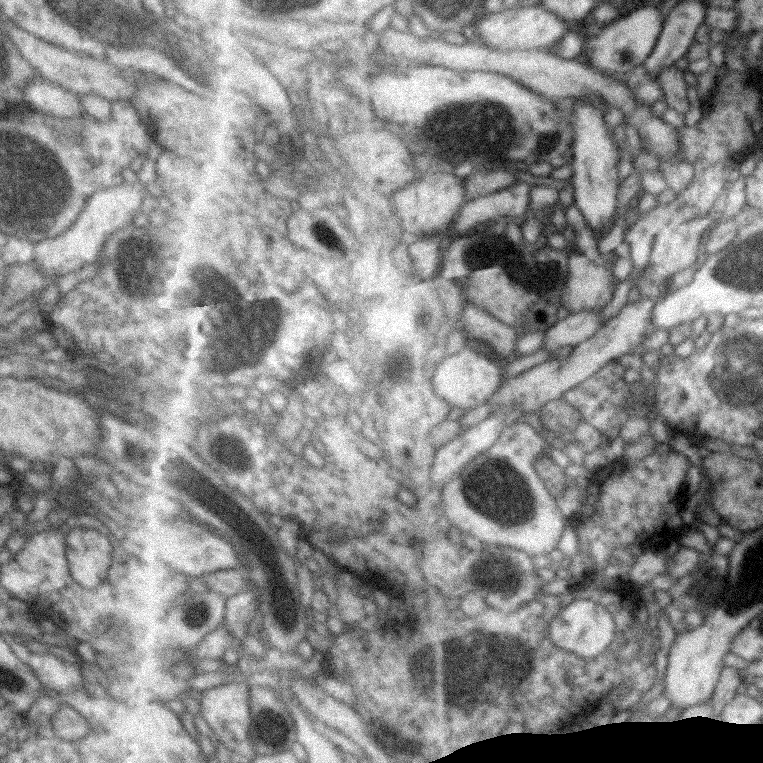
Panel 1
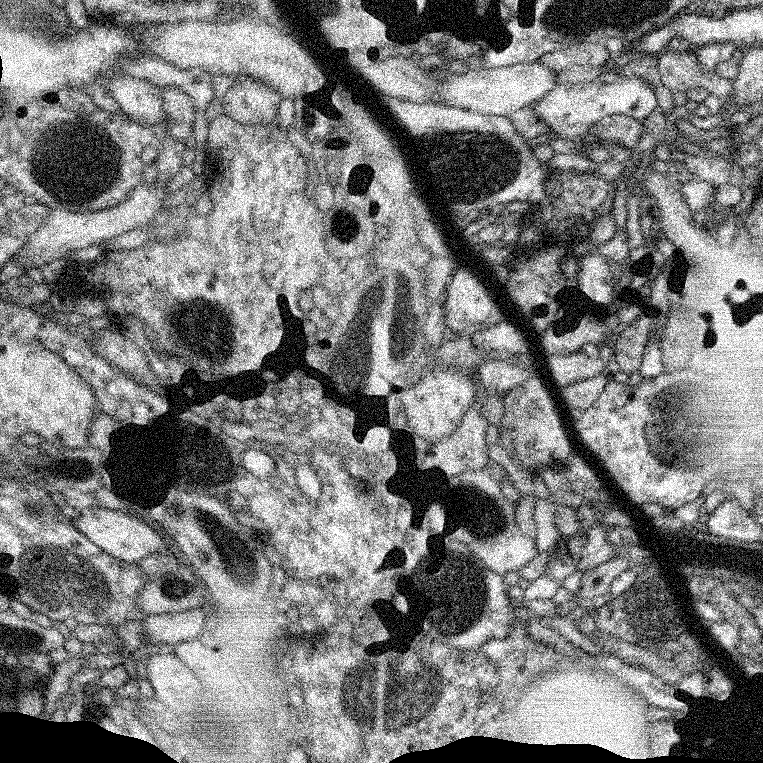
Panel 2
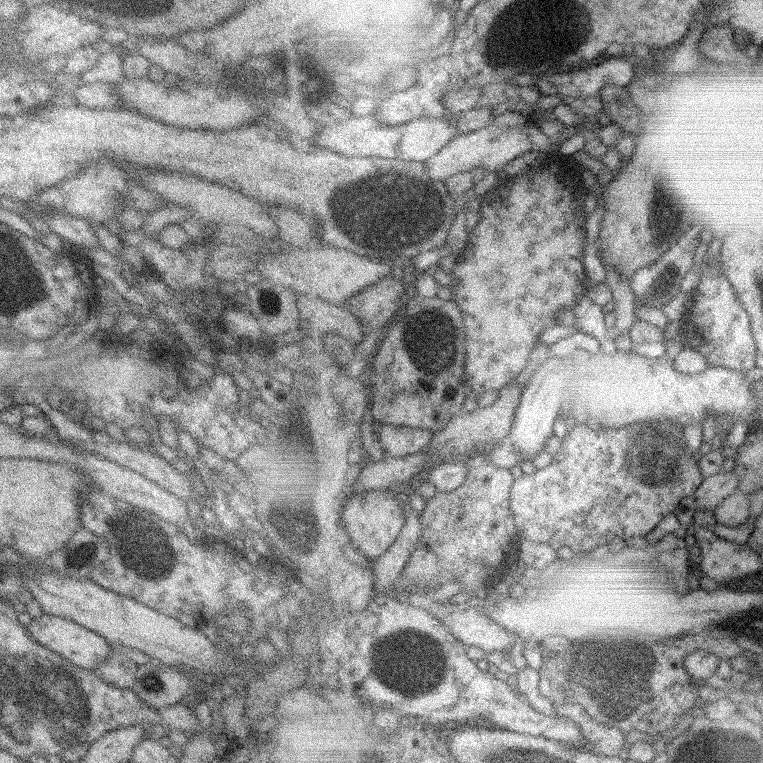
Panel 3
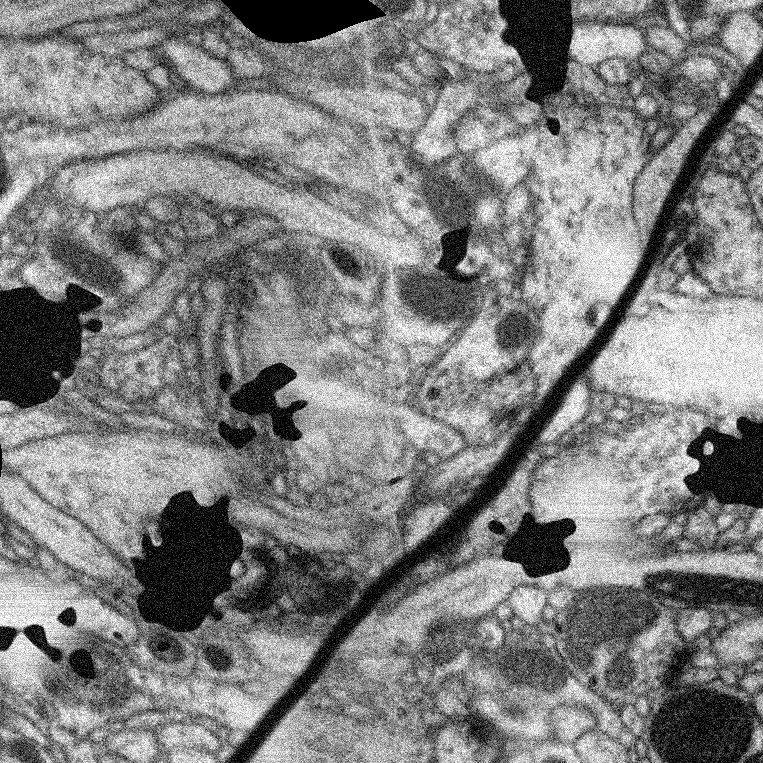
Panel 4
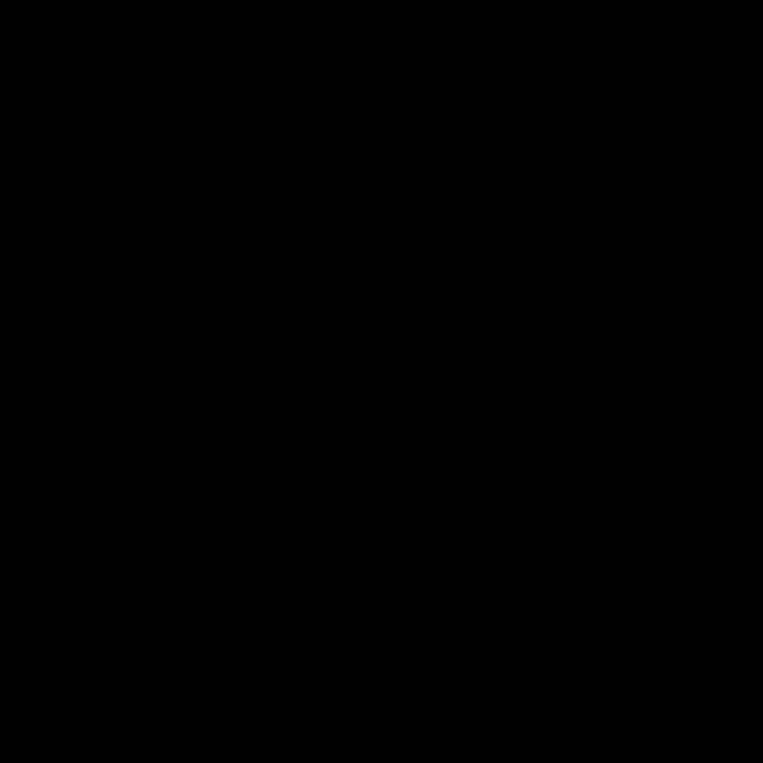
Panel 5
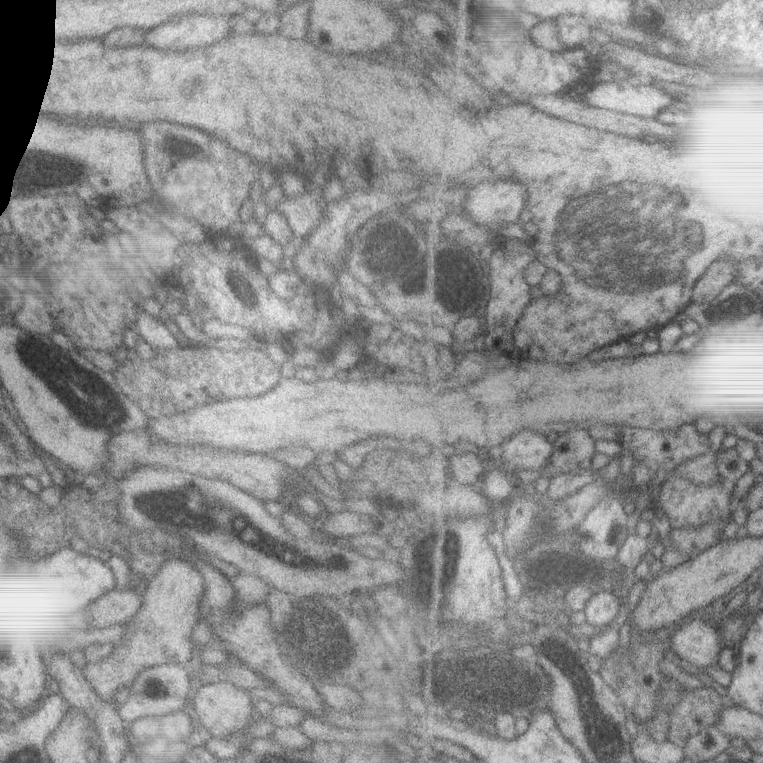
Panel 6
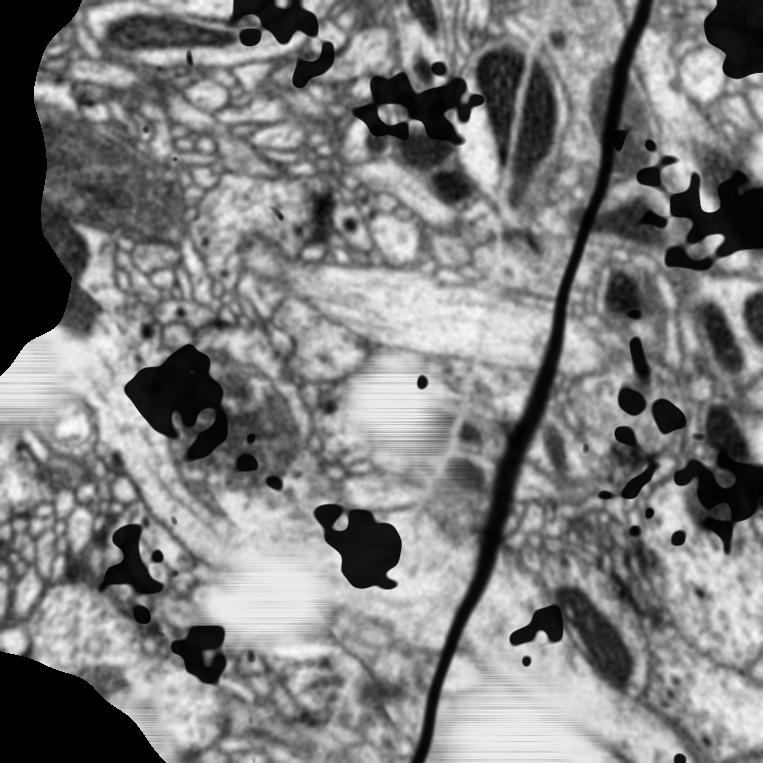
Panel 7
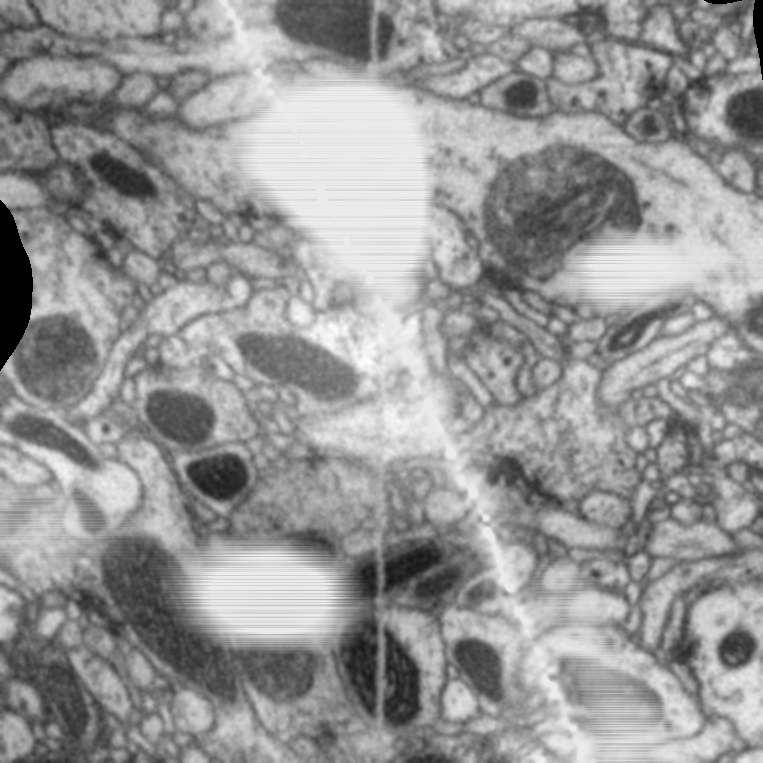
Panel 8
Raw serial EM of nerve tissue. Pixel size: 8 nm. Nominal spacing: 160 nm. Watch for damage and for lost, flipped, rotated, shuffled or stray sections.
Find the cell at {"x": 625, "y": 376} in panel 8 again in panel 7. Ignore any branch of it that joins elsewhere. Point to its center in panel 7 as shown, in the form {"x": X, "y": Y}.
{"x": 146, "y": 255}

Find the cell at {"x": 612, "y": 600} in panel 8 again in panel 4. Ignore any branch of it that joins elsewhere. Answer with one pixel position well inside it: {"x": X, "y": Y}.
{"x": 695, "y": 623}

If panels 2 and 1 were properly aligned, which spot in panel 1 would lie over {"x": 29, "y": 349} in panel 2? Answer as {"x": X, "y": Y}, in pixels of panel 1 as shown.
{"x": 65, "y": 393}

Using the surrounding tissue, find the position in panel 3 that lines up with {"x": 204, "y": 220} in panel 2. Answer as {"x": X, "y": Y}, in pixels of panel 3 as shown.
{"x": 125, "y": 311}

